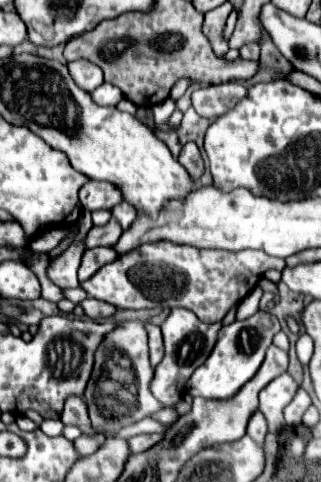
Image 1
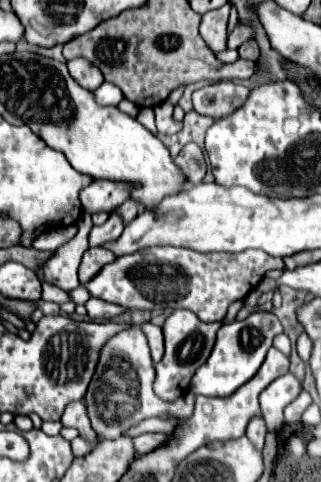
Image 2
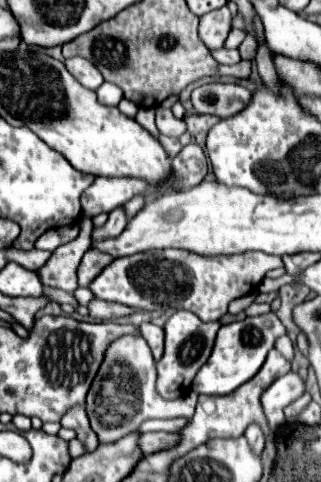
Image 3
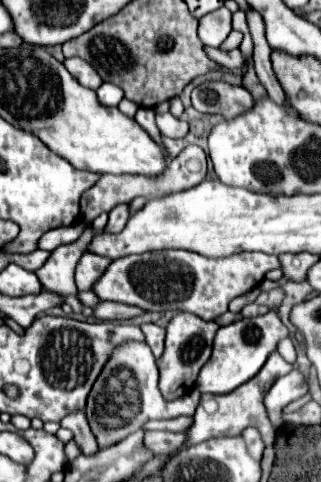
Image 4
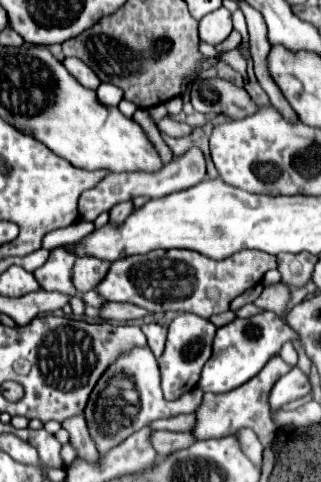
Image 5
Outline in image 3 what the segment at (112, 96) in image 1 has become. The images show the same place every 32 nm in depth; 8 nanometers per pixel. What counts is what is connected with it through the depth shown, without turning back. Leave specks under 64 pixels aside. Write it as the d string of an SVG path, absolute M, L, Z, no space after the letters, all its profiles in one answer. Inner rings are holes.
M104 82L96 90L96 96L98 96L98 102L104 104L104 106L118 106L118 102L124 98L120 88L116 84L110 84L110 82Z

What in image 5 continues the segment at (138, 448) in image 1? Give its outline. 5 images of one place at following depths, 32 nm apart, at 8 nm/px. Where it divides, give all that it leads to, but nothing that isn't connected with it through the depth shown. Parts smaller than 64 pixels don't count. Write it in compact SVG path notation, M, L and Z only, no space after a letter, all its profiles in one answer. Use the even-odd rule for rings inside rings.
M152 432L150 434L150 444L154 446L158 458L166 458L182 448L188 448L192 444L192 434L190 432Z

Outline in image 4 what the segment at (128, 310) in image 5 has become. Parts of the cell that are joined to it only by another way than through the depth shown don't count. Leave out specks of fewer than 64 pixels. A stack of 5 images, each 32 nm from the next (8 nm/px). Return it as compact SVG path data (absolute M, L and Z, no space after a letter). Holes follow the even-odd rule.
M96 302L96 306L92 306L94 310L94 318L96 320L122 320L122 318L132 318L142 314L144 310L140 308L132 308L128 304L118 304L118 302Z

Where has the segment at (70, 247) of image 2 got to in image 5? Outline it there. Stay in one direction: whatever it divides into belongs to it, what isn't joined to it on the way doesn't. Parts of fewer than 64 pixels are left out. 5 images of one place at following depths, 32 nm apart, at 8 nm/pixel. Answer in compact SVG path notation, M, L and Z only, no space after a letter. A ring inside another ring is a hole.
M60 246L50 252L46 264L34 272L38 284L48 292L60 292L66 296L76 296L76 288L72 284L72 268L76 264L76 252Z

